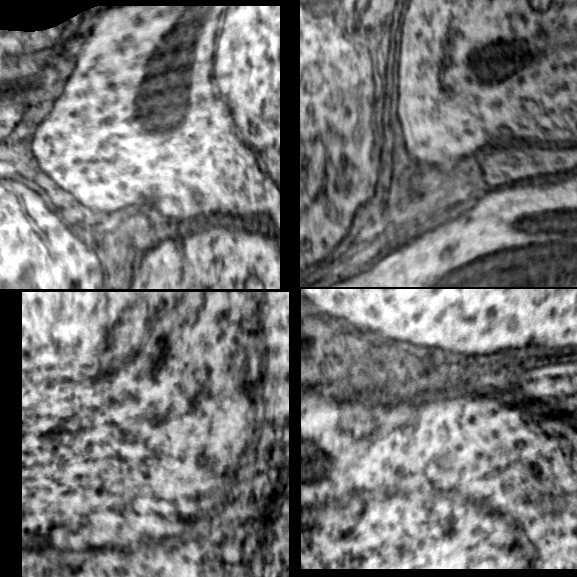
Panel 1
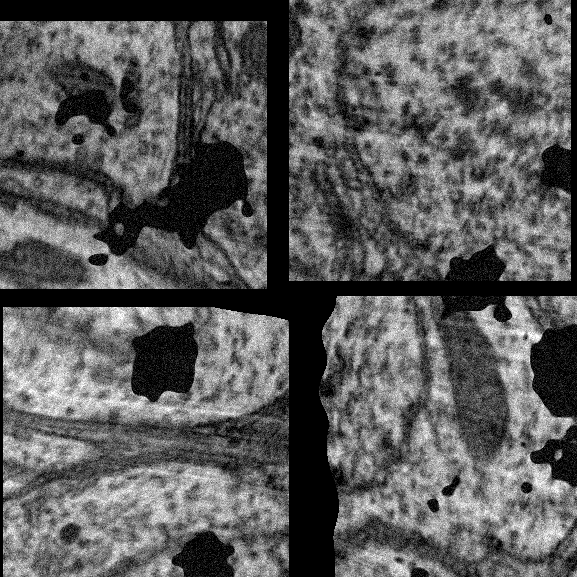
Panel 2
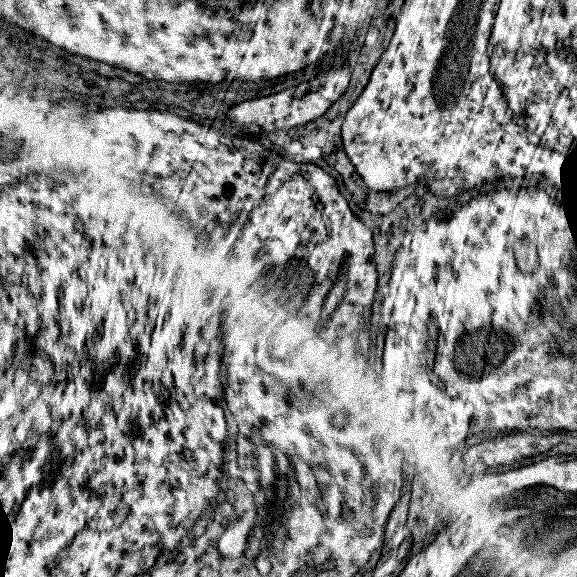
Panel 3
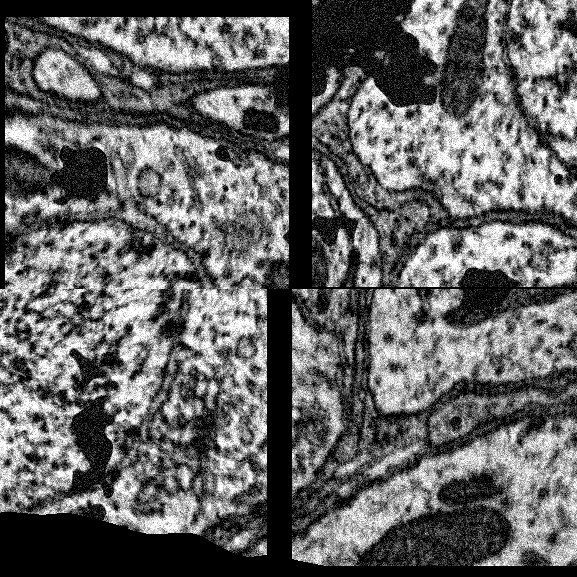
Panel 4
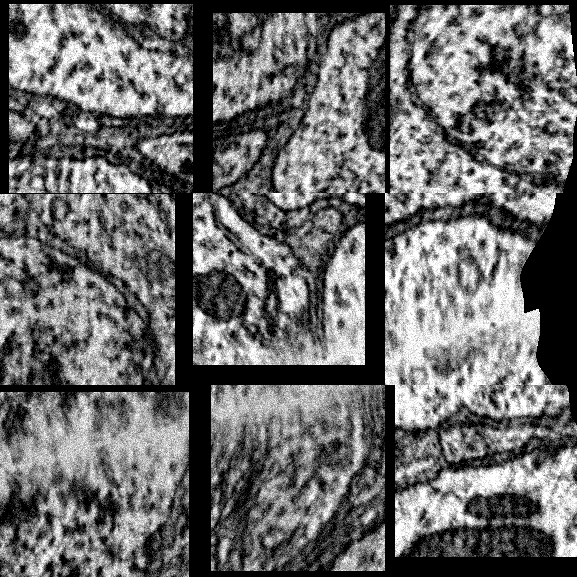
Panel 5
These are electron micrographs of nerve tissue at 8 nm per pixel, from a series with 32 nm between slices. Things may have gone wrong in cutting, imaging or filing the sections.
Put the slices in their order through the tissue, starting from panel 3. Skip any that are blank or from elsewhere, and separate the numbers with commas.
3, 2, 1, 5, 4

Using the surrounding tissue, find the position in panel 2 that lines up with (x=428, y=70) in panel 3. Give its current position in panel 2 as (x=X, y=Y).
(x=512, y=402)

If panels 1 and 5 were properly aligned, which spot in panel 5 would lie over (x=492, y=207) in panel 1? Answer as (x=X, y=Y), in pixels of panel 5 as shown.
(x=451, y=484)

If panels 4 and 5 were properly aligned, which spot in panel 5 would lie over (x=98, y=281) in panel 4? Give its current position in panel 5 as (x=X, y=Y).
(x=28, y=302)

